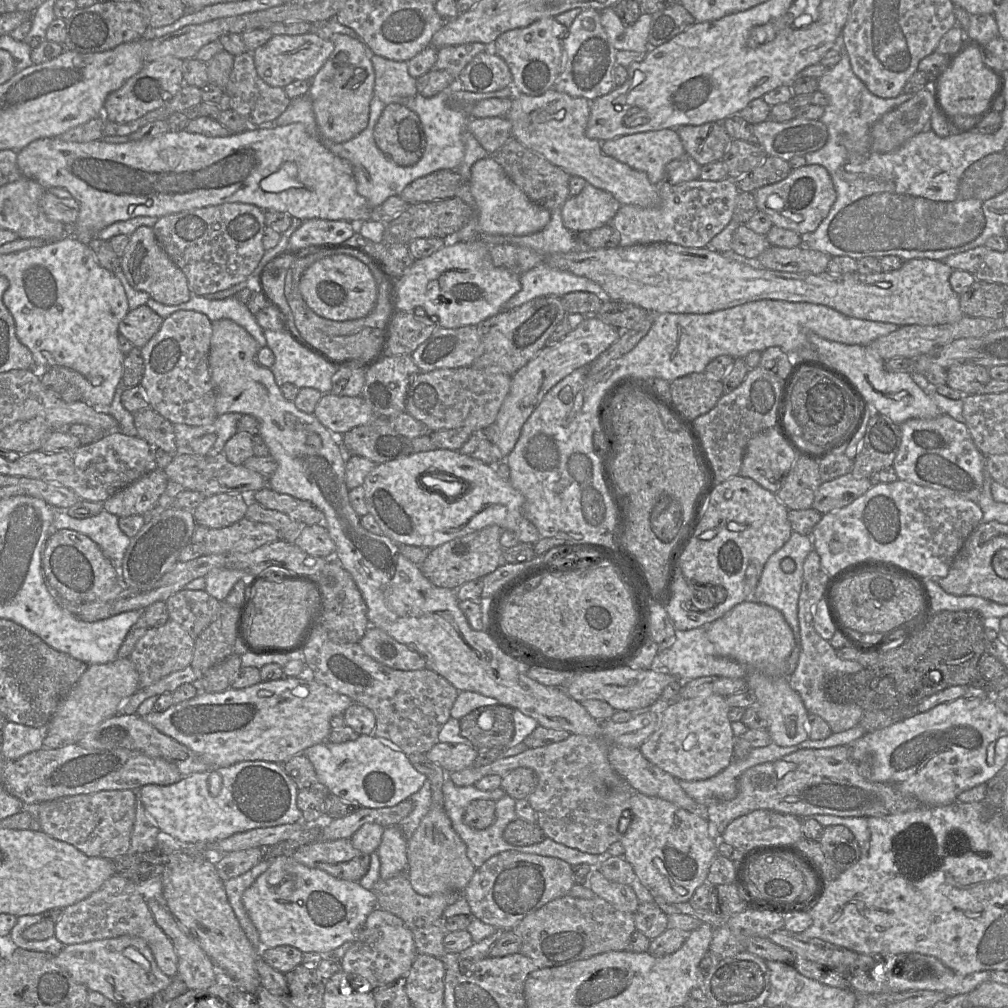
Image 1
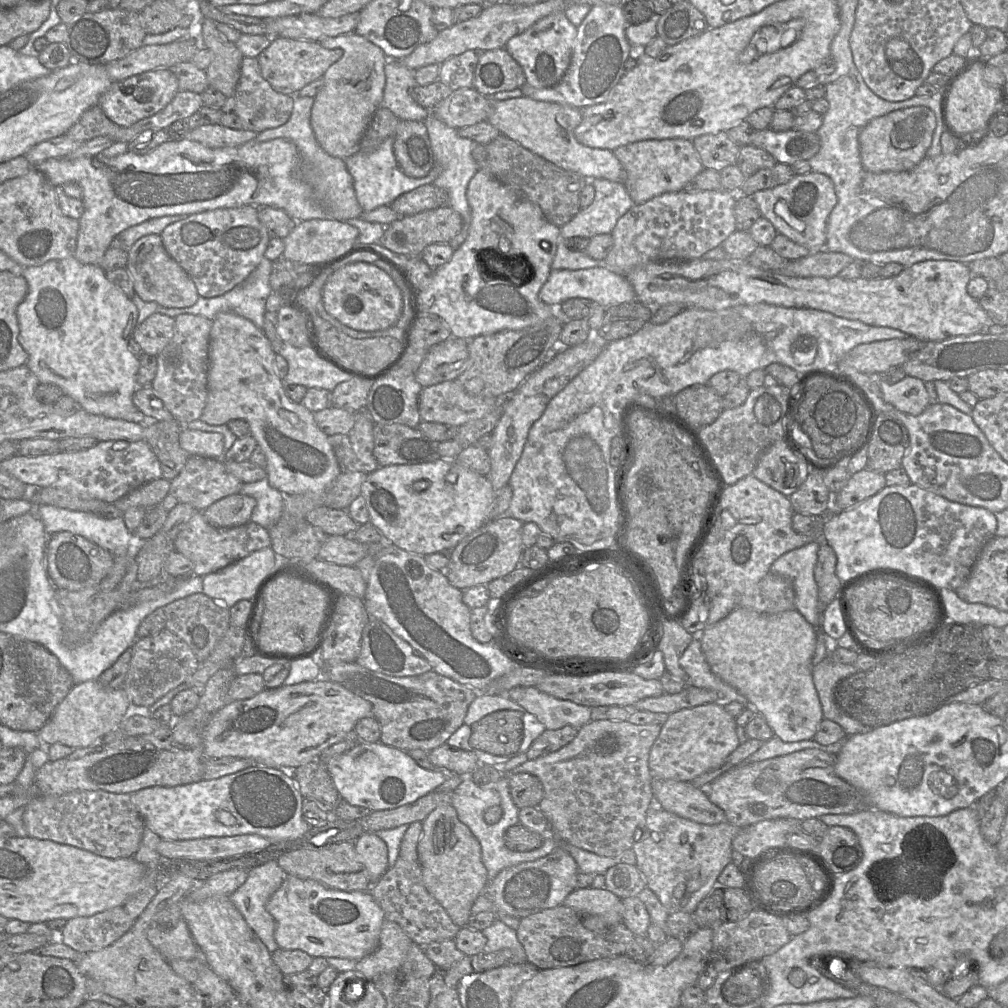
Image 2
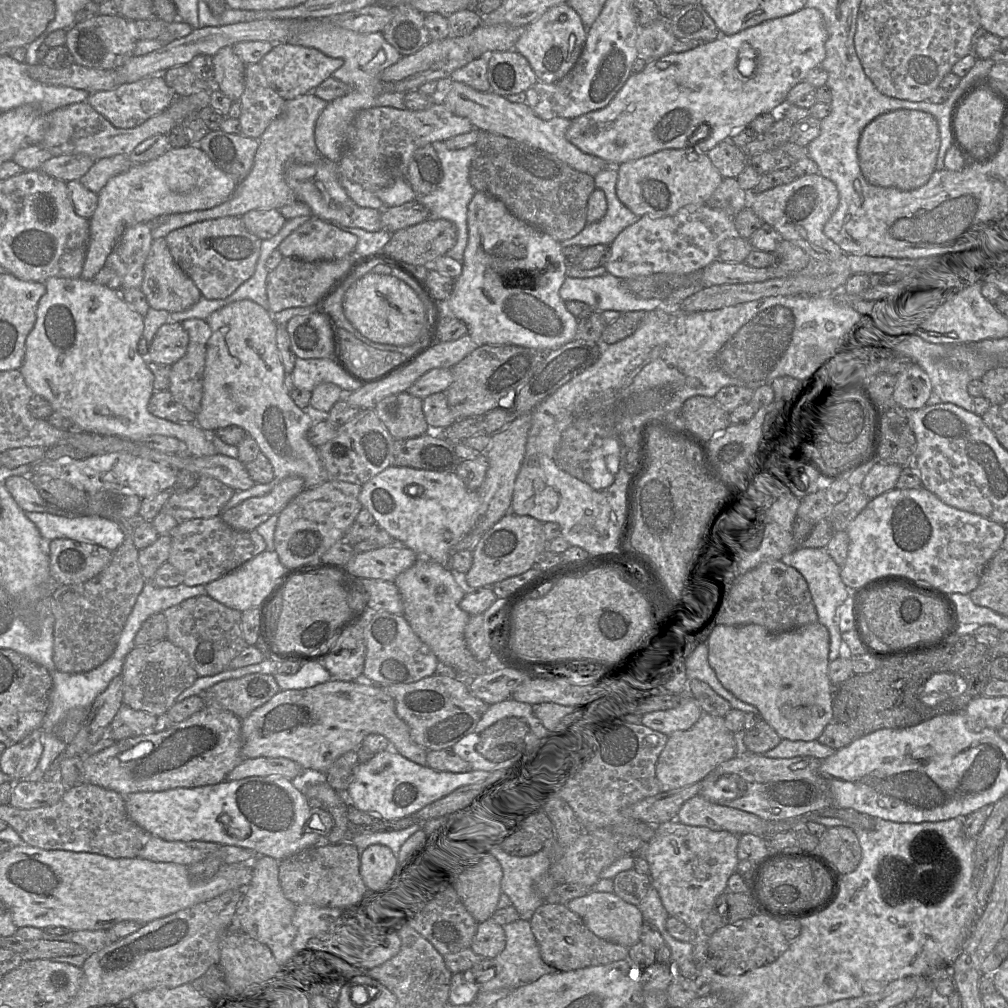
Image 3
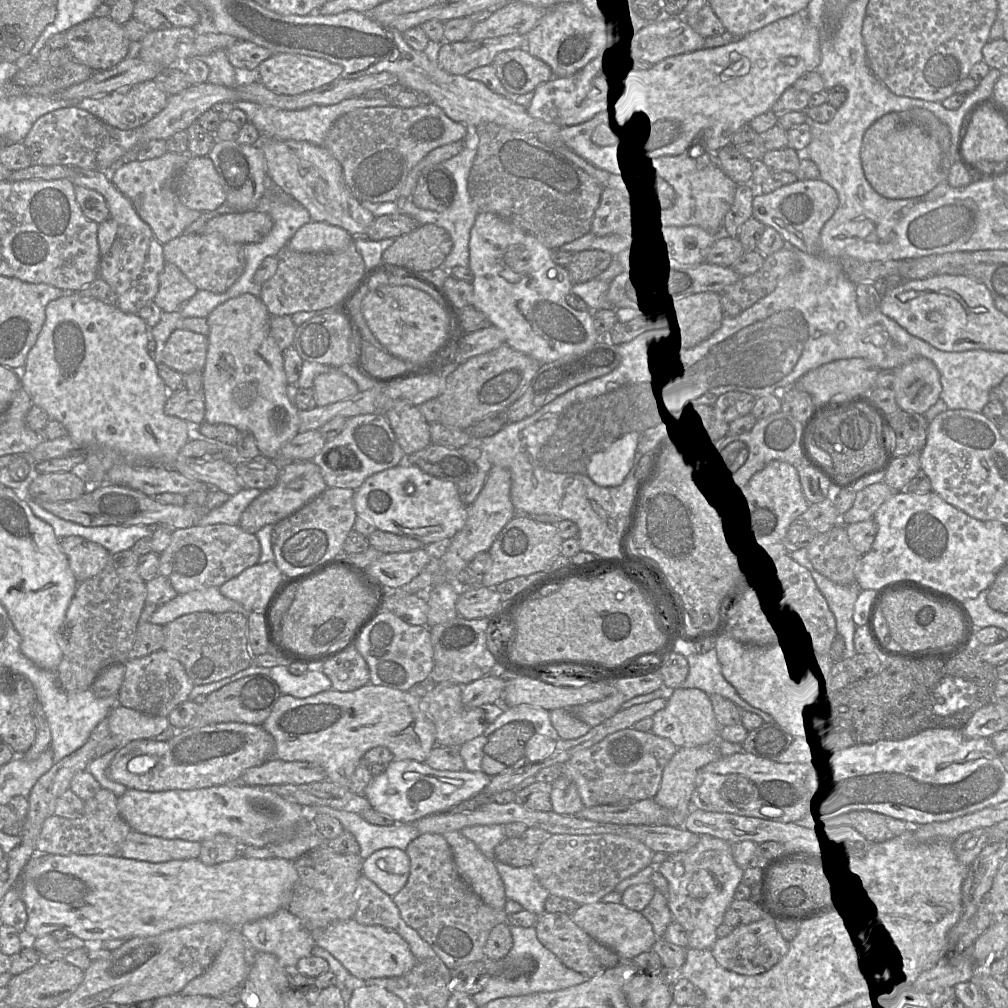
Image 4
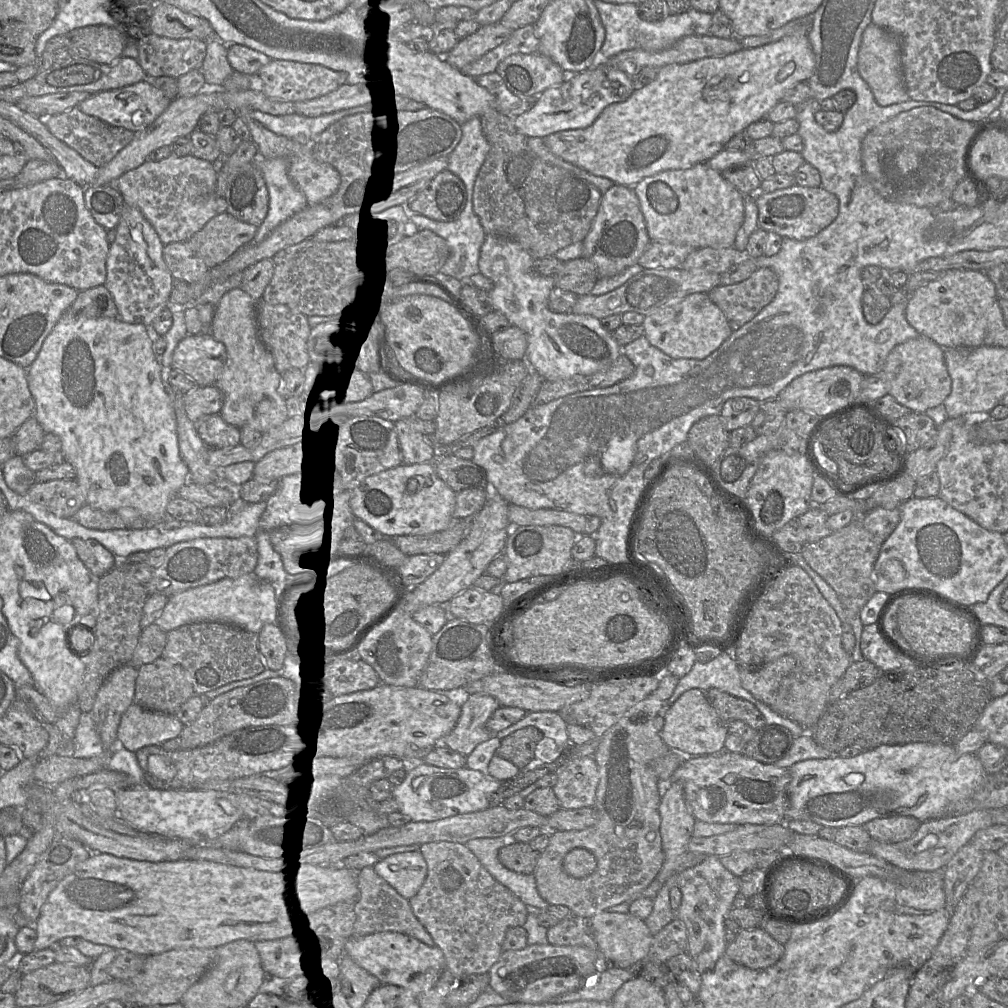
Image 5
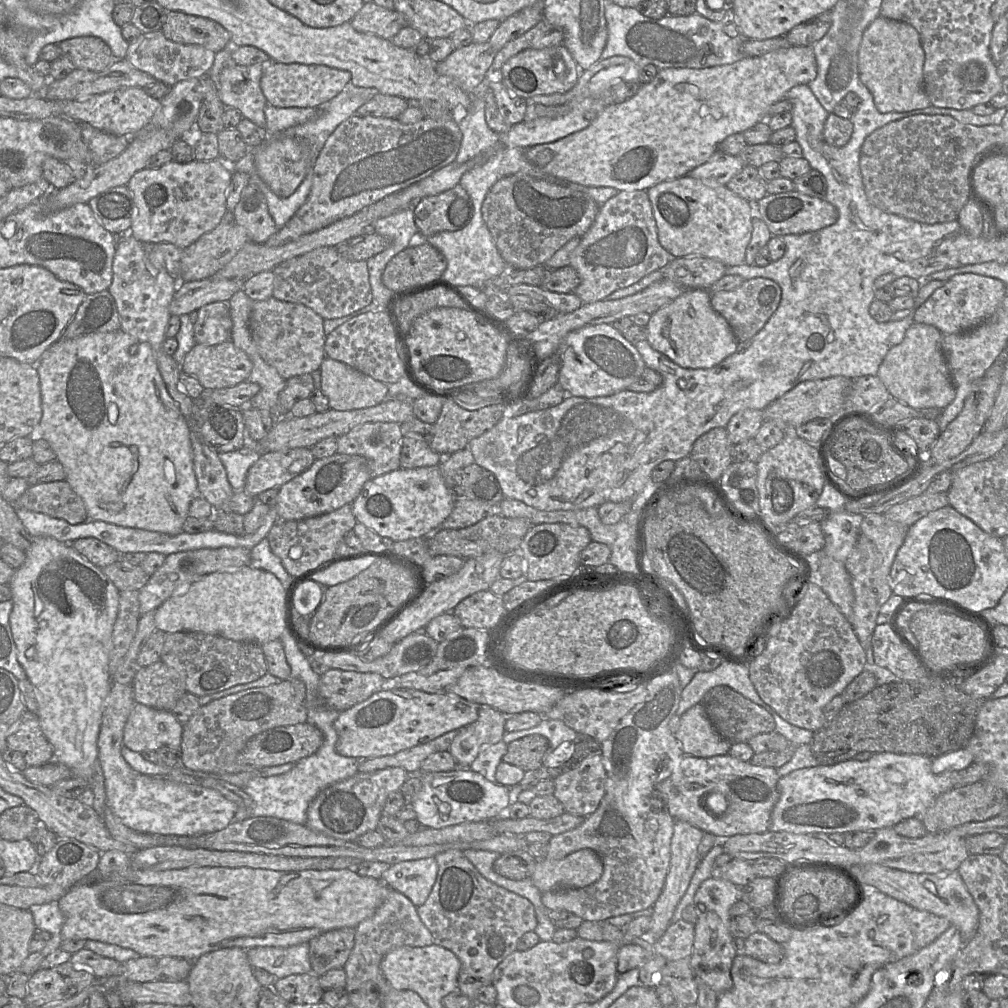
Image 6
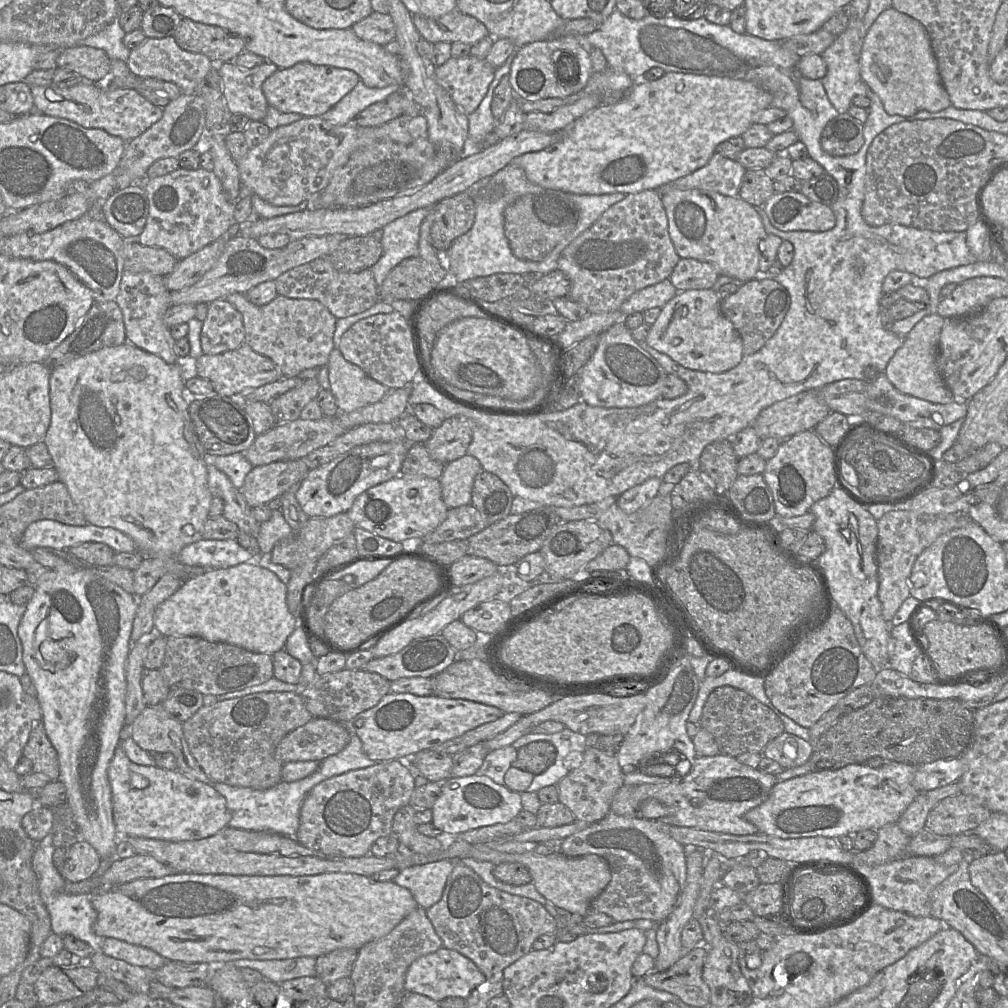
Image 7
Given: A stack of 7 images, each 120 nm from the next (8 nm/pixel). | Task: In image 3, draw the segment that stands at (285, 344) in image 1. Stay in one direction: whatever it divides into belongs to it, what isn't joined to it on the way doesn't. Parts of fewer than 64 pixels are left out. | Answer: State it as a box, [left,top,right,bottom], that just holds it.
[291,357,365,392]

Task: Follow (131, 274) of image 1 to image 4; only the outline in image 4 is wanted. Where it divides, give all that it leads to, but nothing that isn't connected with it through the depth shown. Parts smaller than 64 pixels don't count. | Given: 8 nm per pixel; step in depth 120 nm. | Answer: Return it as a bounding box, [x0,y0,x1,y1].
[153,263,198,312]

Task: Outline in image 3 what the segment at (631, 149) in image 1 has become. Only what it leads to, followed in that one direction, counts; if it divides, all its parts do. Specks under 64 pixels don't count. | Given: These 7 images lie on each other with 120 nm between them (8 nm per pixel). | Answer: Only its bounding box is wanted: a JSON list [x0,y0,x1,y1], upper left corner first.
[616,148,723,218]

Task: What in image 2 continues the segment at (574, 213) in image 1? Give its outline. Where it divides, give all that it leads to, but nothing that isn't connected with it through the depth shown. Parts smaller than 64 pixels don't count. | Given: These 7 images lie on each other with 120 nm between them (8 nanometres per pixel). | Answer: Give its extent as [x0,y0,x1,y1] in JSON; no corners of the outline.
[561,178,635,239]

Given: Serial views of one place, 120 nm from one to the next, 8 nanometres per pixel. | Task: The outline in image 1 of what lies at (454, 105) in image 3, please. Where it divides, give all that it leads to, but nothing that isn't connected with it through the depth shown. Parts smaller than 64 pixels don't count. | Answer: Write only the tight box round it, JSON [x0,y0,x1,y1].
[505,88,660,206]

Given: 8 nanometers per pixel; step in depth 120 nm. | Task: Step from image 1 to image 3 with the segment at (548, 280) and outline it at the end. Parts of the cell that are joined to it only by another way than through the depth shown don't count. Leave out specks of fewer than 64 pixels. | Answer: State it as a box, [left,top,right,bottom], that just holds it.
[559,273,702,314]

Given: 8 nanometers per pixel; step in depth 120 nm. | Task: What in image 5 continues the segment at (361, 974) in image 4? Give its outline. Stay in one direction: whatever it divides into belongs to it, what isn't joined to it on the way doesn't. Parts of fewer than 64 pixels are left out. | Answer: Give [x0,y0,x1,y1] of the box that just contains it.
[345,932,446,997]

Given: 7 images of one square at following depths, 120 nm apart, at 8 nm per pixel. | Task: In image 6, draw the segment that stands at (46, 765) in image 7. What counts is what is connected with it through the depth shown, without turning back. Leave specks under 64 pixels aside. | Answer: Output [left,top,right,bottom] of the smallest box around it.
[6,710,54,767]

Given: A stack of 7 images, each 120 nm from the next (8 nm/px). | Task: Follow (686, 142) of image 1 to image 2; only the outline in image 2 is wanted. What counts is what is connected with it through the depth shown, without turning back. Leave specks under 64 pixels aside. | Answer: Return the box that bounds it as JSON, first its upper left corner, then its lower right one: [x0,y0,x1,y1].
[692,134,740,171]

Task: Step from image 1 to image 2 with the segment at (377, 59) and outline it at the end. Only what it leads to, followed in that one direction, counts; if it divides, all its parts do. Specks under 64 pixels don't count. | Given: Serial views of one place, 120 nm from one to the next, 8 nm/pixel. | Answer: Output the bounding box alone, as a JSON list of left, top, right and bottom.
[381,59,430,121]

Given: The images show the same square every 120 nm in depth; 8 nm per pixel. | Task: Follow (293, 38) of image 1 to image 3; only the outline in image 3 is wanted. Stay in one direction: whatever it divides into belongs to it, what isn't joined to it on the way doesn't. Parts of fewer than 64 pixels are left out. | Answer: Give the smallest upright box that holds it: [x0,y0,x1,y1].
[259,43,343,100]

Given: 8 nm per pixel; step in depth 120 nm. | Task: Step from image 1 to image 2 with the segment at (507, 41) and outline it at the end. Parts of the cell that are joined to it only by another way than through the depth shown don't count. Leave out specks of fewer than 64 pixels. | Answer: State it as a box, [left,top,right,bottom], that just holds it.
[505,11,577,88]

